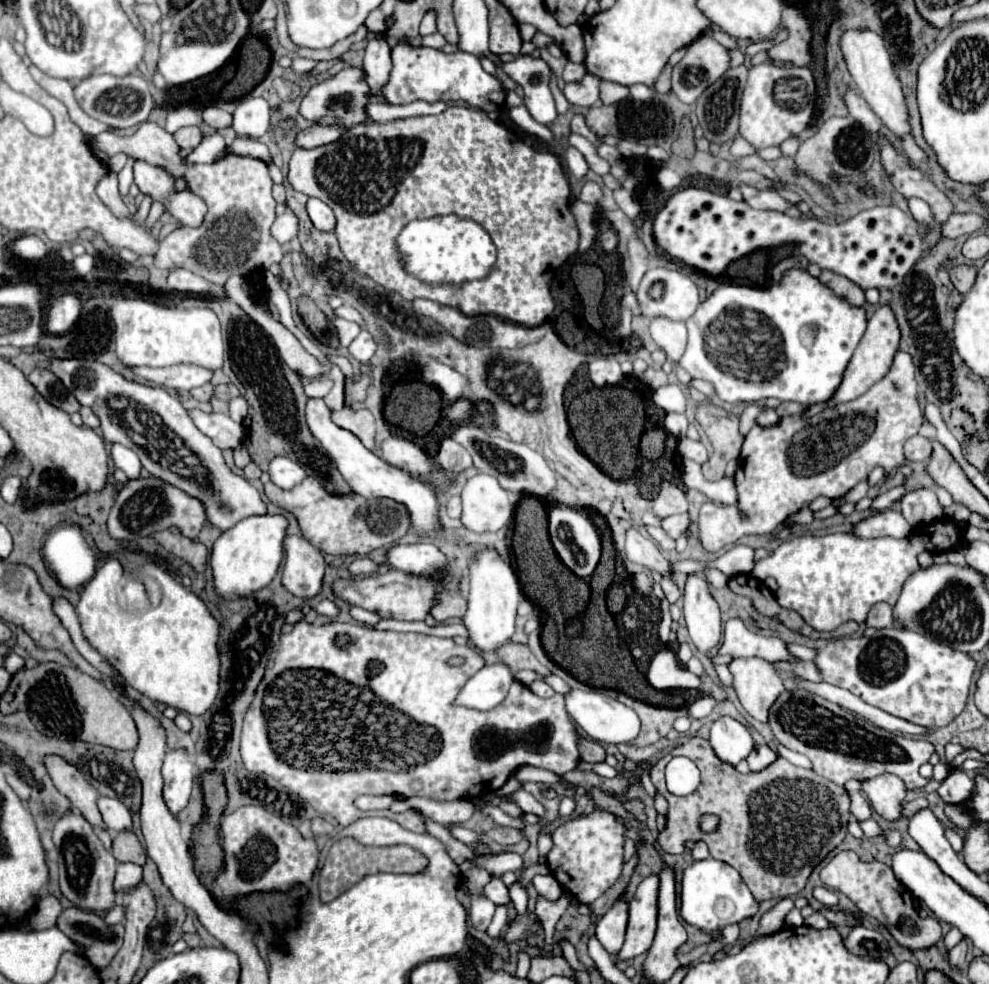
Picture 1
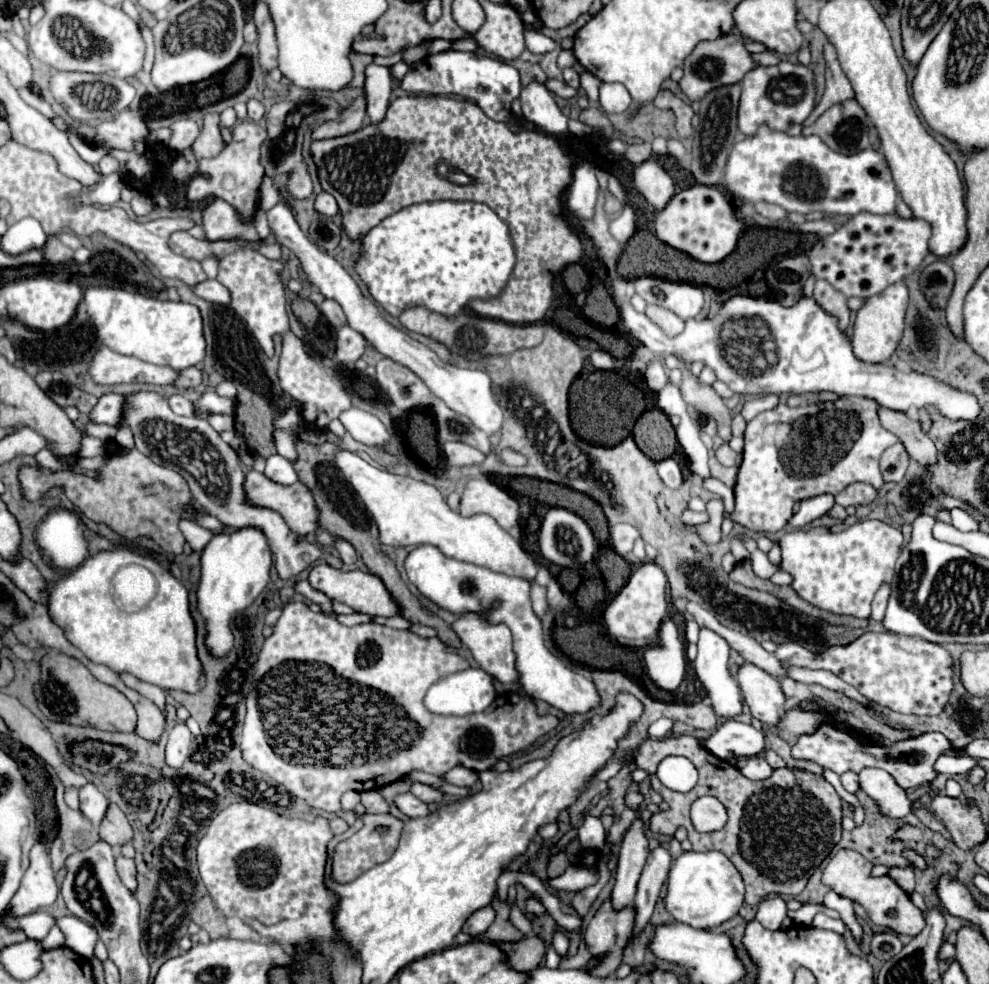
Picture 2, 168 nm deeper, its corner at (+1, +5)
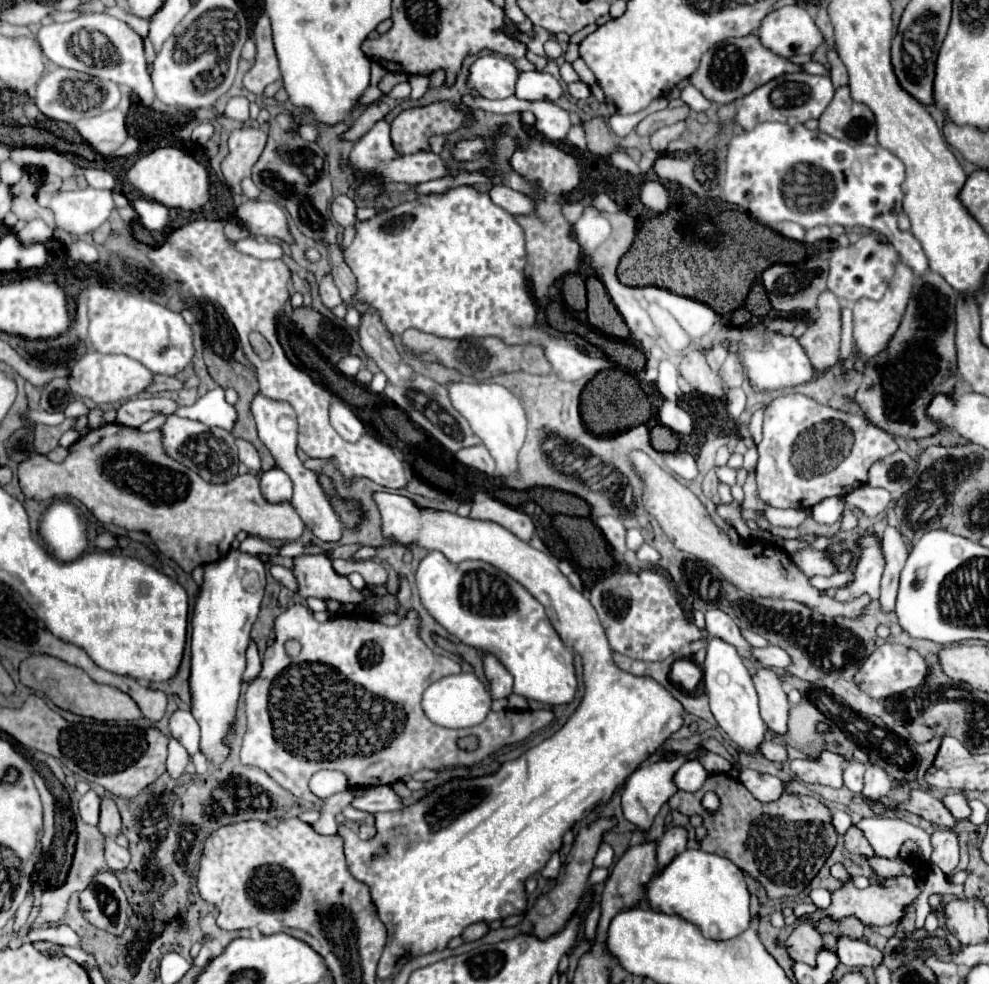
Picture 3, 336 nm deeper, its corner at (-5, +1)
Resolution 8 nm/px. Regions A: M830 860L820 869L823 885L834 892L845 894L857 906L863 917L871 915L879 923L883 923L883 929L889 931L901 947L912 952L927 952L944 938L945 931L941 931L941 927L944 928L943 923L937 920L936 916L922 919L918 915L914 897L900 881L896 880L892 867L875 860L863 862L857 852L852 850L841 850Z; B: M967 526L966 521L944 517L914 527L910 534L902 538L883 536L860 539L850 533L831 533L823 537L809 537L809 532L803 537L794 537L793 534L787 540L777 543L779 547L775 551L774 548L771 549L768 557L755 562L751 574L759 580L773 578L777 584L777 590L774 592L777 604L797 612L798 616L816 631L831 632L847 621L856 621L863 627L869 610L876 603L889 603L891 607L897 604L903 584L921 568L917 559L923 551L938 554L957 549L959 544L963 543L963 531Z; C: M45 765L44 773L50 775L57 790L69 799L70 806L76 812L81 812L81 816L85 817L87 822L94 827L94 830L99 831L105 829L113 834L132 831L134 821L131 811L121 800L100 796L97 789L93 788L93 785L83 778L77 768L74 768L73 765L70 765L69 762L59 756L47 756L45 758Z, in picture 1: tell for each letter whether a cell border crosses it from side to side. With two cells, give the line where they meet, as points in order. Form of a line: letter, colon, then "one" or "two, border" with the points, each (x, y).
A: one
B: one
C: two, border (100, 796), (96, 800), (96, 805), (107, 829)

